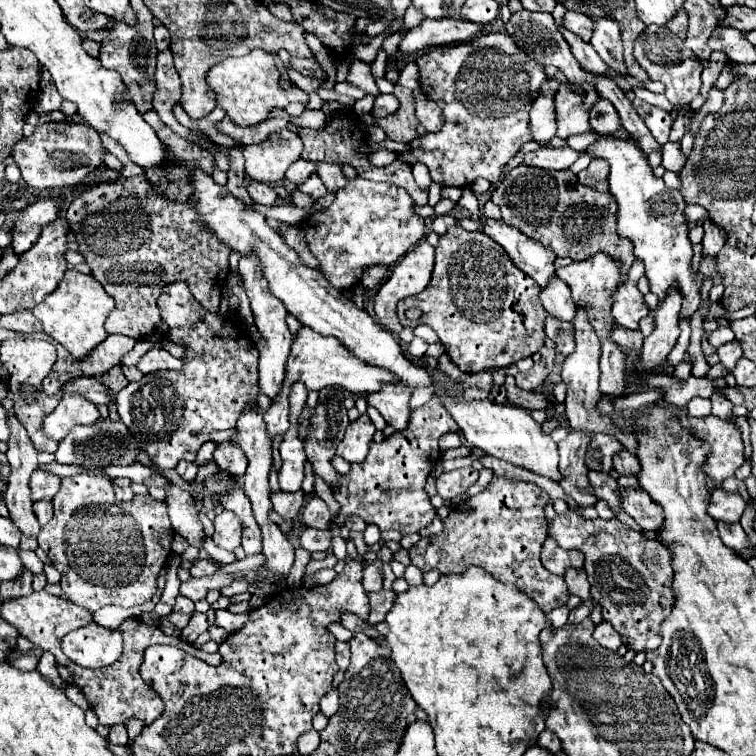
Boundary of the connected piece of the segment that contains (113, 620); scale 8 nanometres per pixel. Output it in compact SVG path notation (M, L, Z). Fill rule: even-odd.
M143 603L141 607L133 607L133 609L121 609L121 607L103 607L95 613L95 623L103 625L103 627L109 627L109 629L117 629L121 625L123 619L129 619L129 617L137 617L141 615L143 611L153 611L155 603Z

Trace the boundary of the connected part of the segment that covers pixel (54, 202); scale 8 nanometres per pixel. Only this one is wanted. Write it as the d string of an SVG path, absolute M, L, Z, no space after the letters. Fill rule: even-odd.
M39 197L23 211L17 213L15 227L13 227L13 249L15 253L23 253L35 245L39 239L41 229L59 217L59 207L63 197Z

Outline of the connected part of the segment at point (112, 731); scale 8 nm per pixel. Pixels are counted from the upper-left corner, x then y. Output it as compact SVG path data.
M113 725L113 727L109 727L109 735L107 735L107 739L109 739L111 743L127 745L127 743L129 743L129 737L127 737L127 729L125 729L125 725Z

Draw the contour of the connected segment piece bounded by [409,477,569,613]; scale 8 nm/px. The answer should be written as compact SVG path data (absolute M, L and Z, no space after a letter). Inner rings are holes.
M493 477L485 491L469 497L449 513L443 533L421 537L409 549L411 563L423 573L439 569L443 575L463 573L469 565L483 567L497 581L515 585L545 613L549 613L551 609L565 605L569 595L563 577L551 575L539 559L541 545L547 537L543 507L549 503L549 499L551 497L535 483Z

